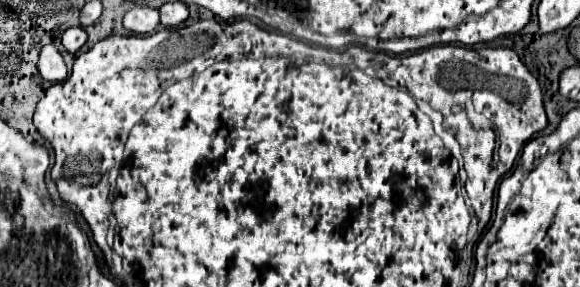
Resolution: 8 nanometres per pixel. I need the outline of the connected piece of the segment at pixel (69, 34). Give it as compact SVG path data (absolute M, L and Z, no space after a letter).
M71 27L71 29L67 29L63 33L63 39L61 39L65 51L69 51L69 53L77 53L85 41L87 41L87 33L85 33L83 27Z

